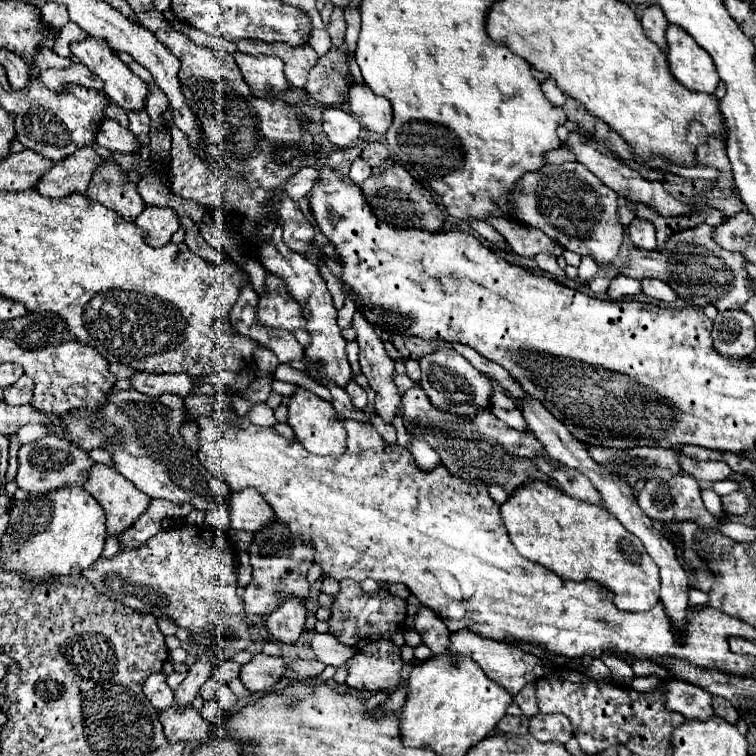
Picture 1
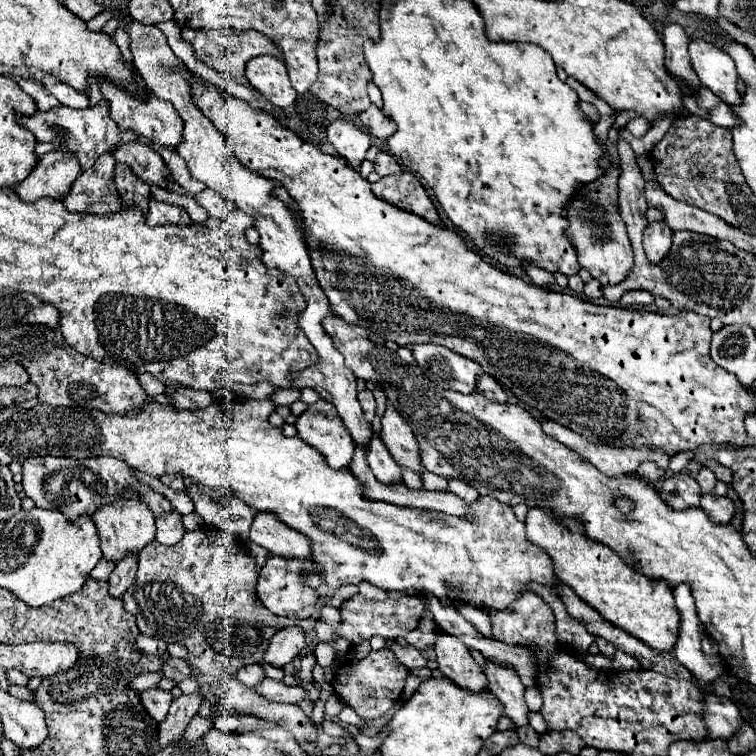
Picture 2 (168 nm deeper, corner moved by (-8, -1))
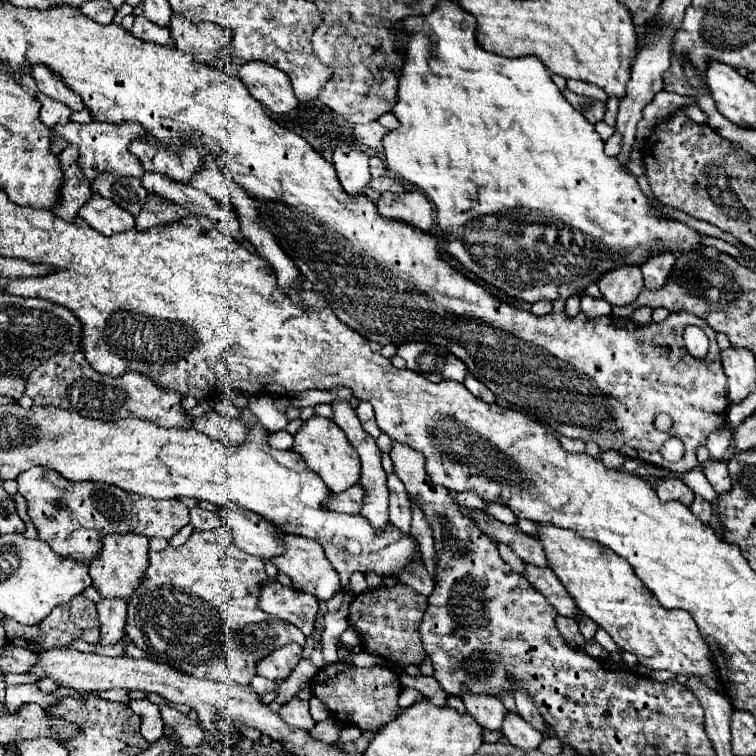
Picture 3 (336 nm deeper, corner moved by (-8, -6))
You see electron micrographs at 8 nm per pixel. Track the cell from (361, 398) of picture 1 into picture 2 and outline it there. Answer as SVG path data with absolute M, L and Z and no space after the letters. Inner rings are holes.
M369 389L361 391L359 393L359 403L361 403L361 409L365 413L365 419L371 423L373 417L375 417L375 397L373 397L373 393Z

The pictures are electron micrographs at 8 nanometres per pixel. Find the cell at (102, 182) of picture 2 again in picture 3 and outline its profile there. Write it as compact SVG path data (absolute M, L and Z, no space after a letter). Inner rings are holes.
M95 192L85 202L85 206L81 206L79 216L89 226L93 226L97 232L101 232L105 236L111 236L111 234L117 234L117 232L123 232L123 230L129 230L135 226L135 218L127 210L119 208L115 202L103 198L101 194L95 194Z

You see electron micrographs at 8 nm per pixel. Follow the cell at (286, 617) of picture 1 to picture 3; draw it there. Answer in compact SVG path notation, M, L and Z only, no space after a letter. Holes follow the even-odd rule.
M299 644L281 646L275 652L271 652L267 658L263 658L263 662L259 662L257 674L269 680L287 678L291 670L297 666L297 662L301 660L301 654L303 654L303 648Z

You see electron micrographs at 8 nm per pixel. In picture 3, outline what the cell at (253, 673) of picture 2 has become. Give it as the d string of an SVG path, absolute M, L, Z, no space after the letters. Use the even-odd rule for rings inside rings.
M255 676L253 680L251 680L251 686L253 686L253 690L257 692L257 694L265 694L265 692L271 692L271 690L275 690L275 682L273 680L267 680L267 678L261 678L261 676Z

